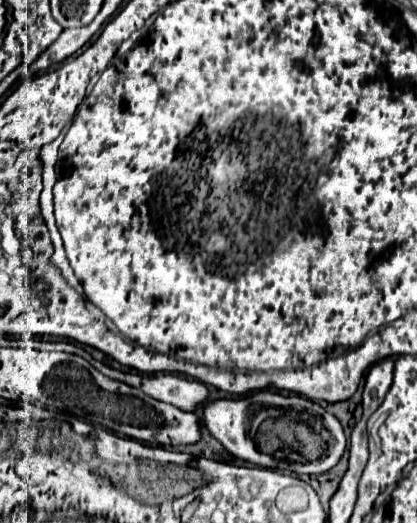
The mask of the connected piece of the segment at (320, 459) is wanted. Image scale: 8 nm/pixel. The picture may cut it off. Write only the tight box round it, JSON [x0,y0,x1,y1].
[203,390,347,474]

